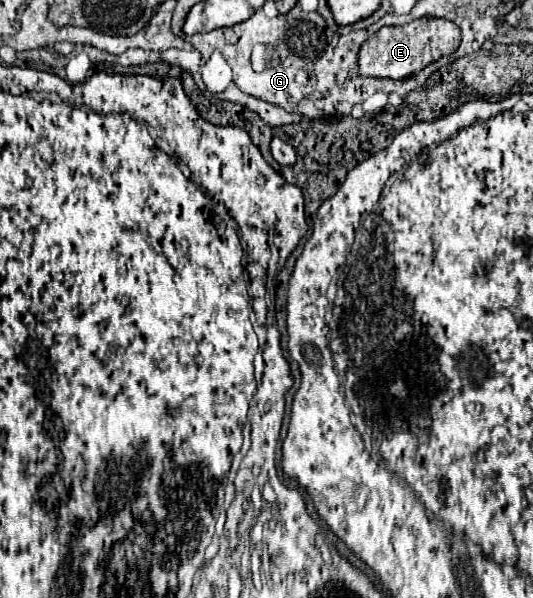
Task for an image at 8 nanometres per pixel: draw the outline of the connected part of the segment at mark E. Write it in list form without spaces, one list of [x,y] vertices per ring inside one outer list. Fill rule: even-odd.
[[[421,17],[405,25],[383,27],[363,43],[359,57],[359,73],[367,77],[405,79],[419,73],[427,65],[439,61],[441,57],[455,53],[459,43],[461,43],[461,29],[449,19]]]

